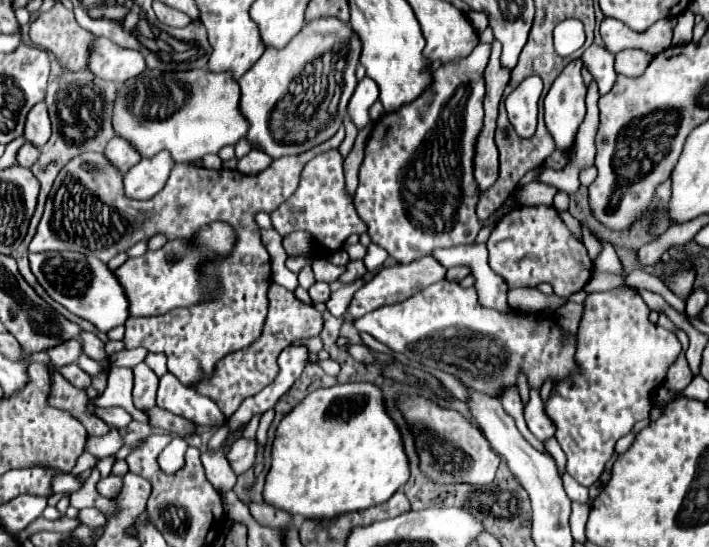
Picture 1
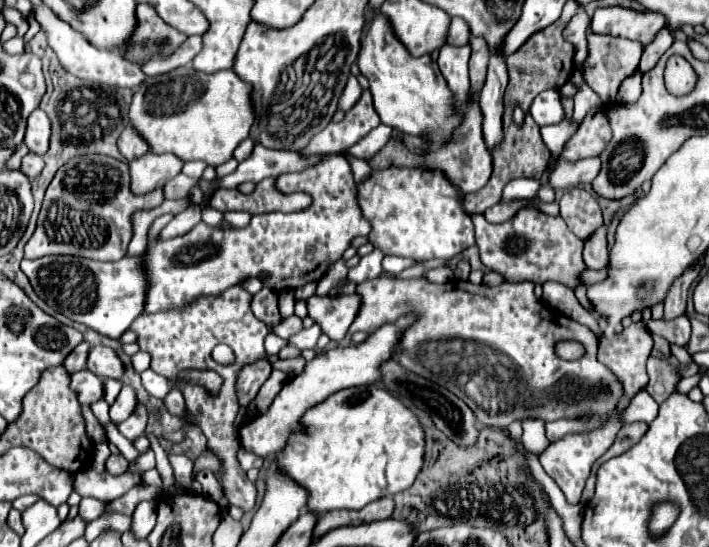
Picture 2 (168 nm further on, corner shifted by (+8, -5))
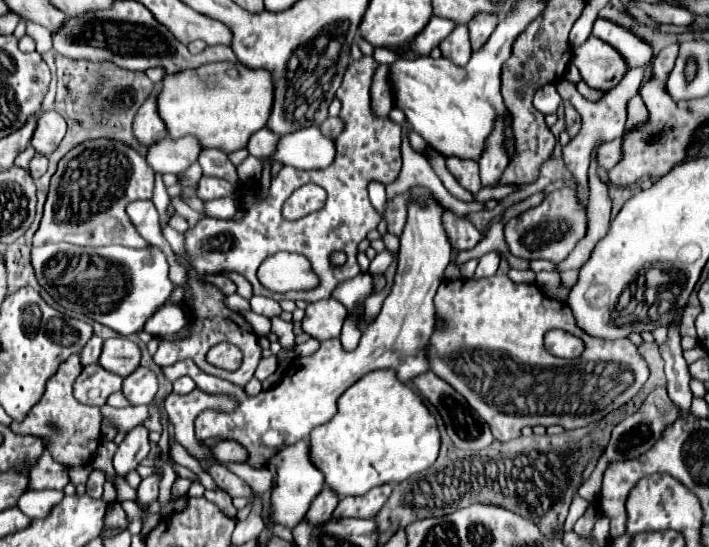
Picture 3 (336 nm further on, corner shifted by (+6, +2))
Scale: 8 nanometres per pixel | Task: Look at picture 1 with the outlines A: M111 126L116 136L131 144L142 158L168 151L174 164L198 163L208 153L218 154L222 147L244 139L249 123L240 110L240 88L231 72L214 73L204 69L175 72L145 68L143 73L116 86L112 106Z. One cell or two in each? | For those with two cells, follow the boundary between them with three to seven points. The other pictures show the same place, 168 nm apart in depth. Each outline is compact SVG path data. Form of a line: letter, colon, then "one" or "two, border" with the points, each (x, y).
A: one

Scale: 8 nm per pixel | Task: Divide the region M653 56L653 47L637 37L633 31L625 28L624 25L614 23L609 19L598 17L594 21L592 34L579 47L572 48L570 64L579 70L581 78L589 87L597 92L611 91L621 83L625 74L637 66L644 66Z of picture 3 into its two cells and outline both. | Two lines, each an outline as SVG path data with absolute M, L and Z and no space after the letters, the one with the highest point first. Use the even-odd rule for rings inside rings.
M597 16L592 27L592 34L609 43L609 46L615 47L622 58L625 58L630 70L637 66L644 66L653 56L653 47L647 41L637 37L624 25L609 19Z
M593 34L583 45L572 48L570 64L579 70L582 80L597 92L611 91L630 70L615 47Z

